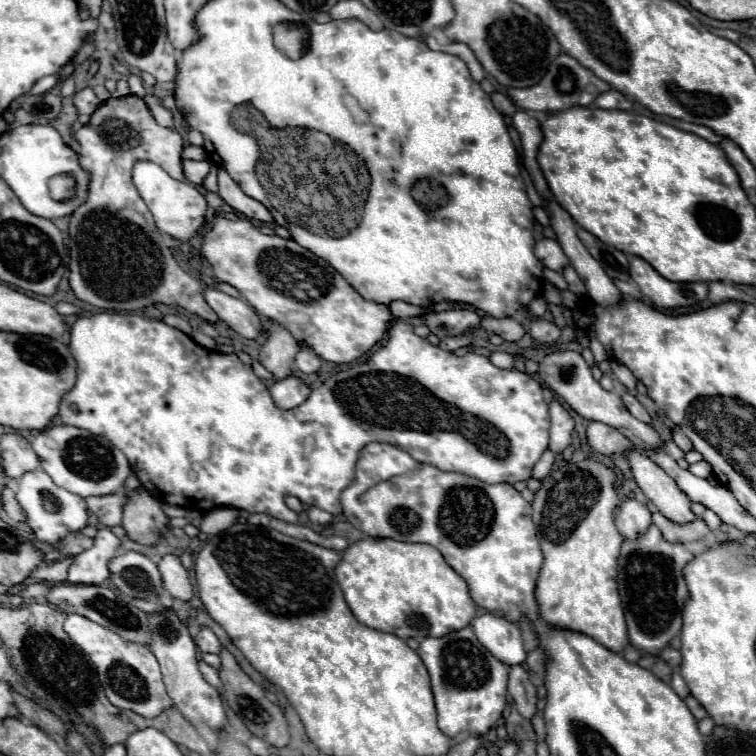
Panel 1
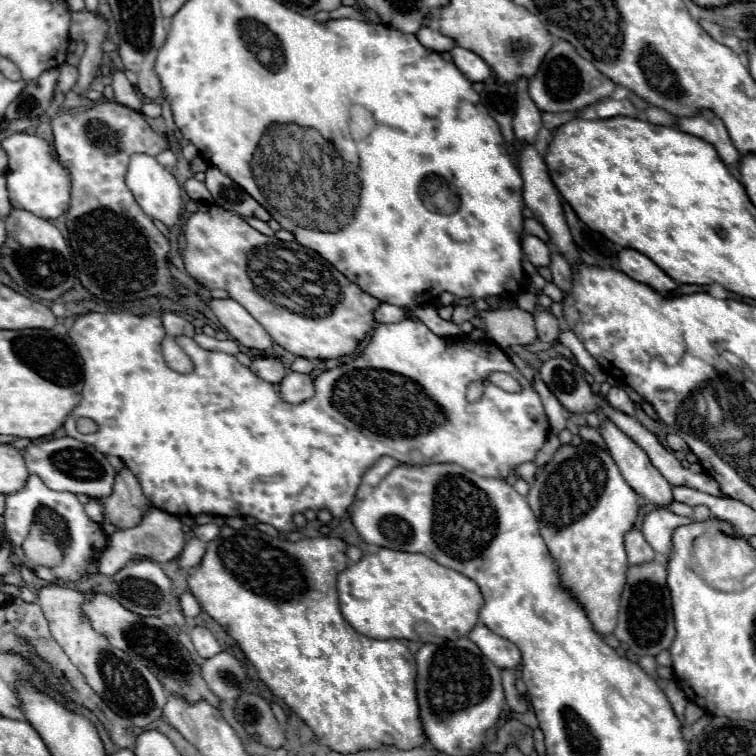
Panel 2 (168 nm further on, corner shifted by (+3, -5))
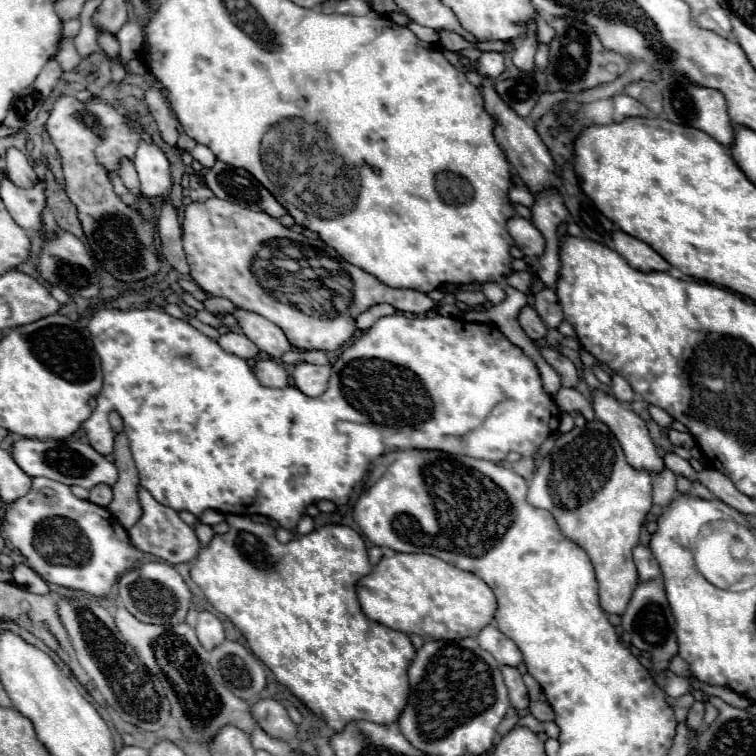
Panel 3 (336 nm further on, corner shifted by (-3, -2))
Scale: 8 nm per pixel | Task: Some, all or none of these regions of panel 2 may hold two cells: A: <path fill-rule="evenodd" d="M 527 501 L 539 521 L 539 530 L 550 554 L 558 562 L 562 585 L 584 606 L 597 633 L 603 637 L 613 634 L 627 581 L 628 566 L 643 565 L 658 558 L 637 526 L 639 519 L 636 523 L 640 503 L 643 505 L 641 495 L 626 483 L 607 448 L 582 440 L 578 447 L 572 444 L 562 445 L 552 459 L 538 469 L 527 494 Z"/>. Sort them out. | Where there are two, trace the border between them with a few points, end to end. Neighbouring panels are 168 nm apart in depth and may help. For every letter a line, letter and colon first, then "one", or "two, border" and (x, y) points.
A: two, border (637, 526), (633, 527), (624, 536), (624, 550), (629, 564)

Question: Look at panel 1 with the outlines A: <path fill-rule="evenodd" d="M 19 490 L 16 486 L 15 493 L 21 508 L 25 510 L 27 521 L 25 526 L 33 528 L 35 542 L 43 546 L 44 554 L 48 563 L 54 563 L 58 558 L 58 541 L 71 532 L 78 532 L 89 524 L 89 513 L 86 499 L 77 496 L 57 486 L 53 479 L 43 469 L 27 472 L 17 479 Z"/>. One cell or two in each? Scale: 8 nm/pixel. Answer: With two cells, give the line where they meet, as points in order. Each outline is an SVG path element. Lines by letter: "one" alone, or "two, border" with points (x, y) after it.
A: one

